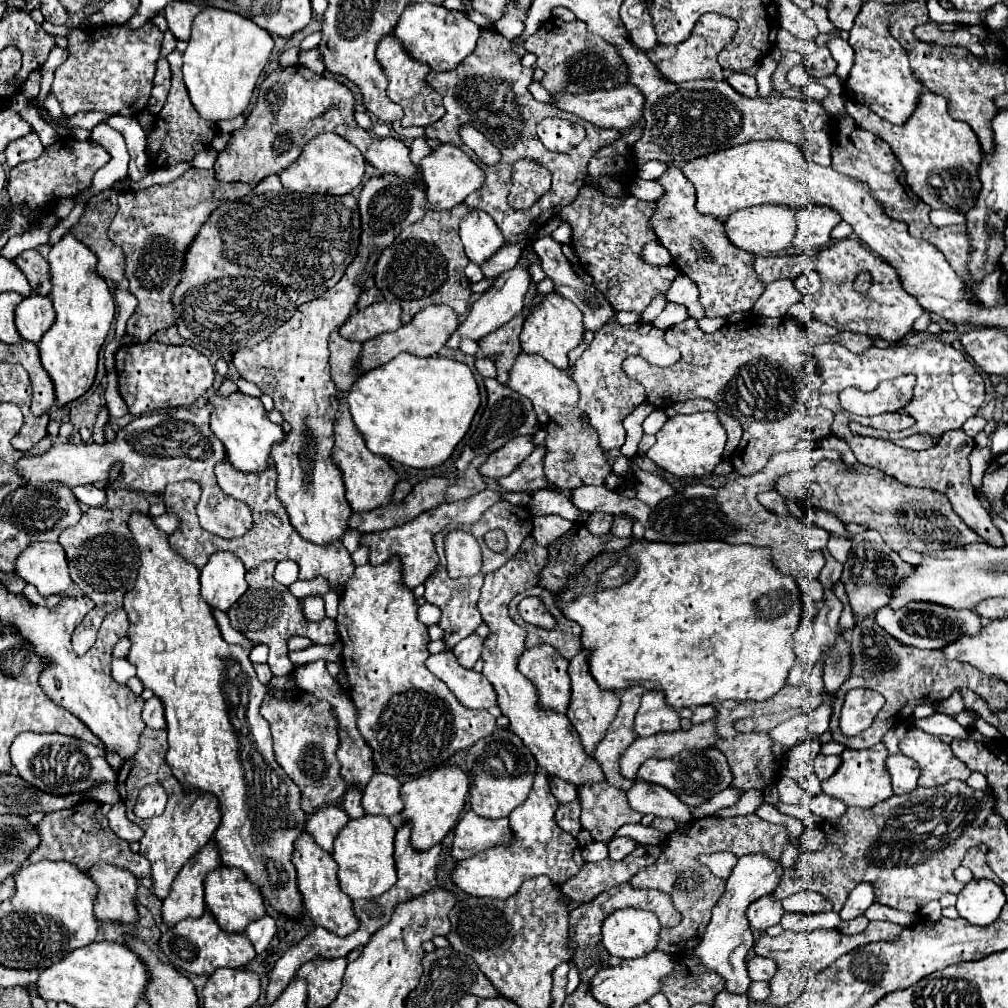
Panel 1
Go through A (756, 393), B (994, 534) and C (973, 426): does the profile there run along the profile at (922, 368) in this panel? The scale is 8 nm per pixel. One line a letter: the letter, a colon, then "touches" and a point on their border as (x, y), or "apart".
A: touches (820, 380)
B: touches (881, 438)
C: touches (967, 420)

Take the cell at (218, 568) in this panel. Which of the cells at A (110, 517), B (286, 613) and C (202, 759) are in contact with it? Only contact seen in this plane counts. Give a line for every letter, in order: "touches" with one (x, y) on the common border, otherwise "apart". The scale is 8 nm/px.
A: apart
B: touches (243, 592)
C: touches (200, 593)

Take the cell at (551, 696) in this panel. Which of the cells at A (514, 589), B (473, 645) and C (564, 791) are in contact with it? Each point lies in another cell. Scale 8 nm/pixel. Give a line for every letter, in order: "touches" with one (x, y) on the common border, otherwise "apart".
A: touches (534, 686)
B: apart
C: apart

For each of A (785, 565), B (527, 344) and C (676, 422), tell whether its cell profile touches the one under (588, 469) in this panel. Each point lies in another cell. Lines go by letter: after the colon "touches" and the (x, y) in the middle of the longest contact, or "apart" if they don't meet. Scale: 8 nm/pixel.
A: touches (586, 485)
B: touches (543, 358)
C: apart

